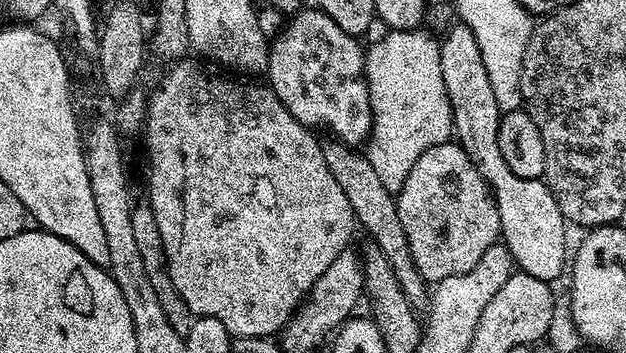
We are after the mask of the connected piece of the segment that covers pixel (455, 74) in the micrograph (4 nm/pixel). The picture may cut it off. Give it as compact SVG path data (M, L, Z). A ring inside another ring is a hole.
M456 21L455 26L451 26L447 30L447 35L441 38L439 42L439 51L441 52L441 76L445 80L445 92L449 96L449 104L451 105L451 125L453 127L454 137L459 143L459 147L465 152L465 156L469 156L469 160L473 160L473 164L477 168L477 172L481 172L481 176L487 181L492 194L495 195L495 202L499 206L499 229L501 231L501 242L506 246L507 251L511 253L514 265L524 274L534 276L542 282L552 283L563 272L565 272L567 261L569 258L569 250L567 254L567 230L568 223L563 217L561 208L557 208L557 200L553 196L553 192L547 187L543 178L526 178L525 176L517 176L517 172L513 172L513 168L509 168L509 164L505 164L505 156L501 156L501 144L499 143L499 119L501 111L497 104L497 96L493 96L493 84L489 84L489 76L485 72L485 60L481 60L481 48L477 48L477 38L473 36L473 32L464 22Z

